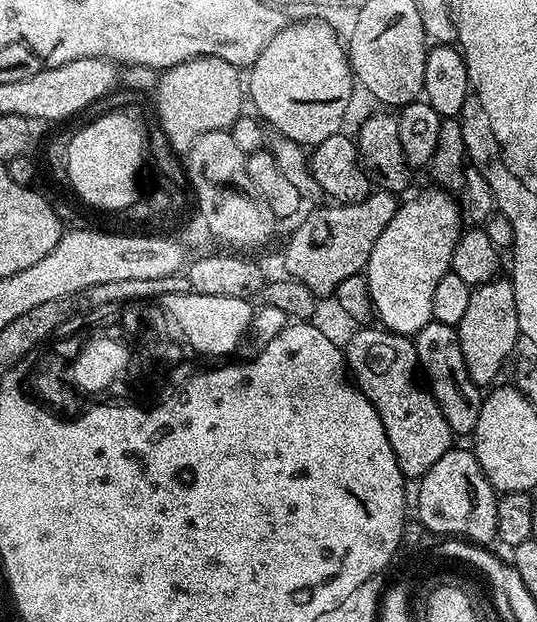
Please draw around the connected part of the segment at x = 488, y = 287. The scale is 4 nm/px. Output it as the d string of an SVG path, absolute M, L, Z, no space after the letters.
M494 277L472 288L467 313L463 313L463 321L459 321L456 326L459 349L463 349L467 373L471 373L471 381L478 385L494 382L492 379L501 371L501 362L512 353L521 335L512 282L508 278L501 278Z

